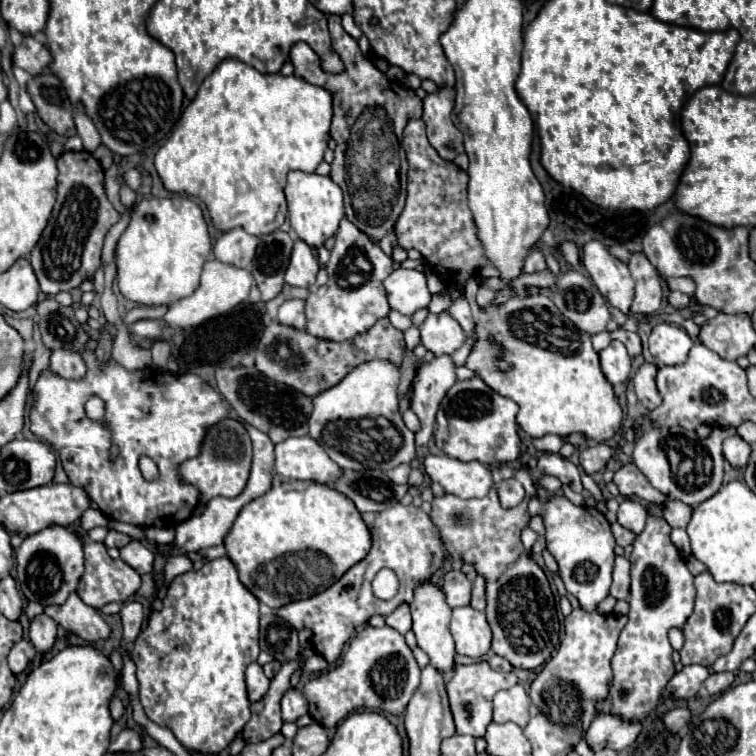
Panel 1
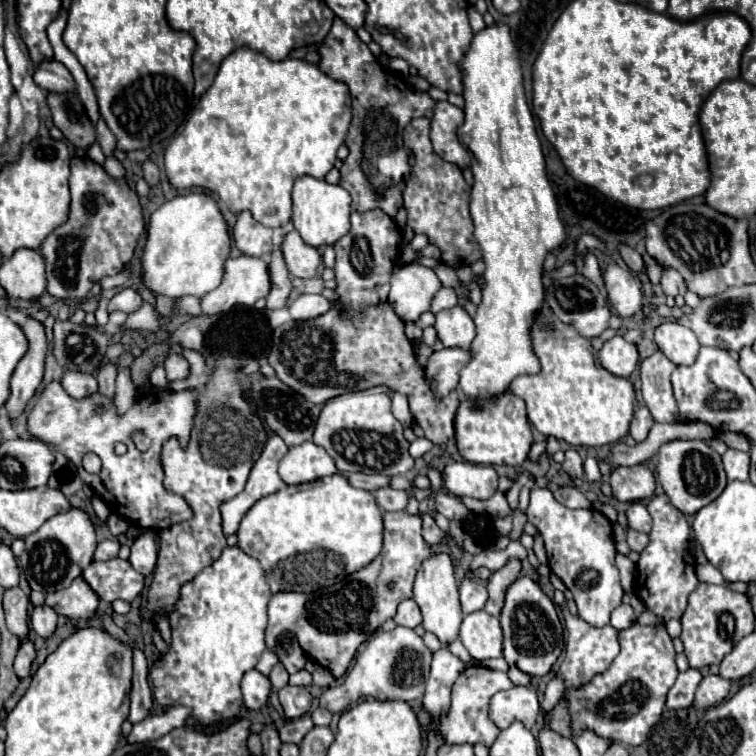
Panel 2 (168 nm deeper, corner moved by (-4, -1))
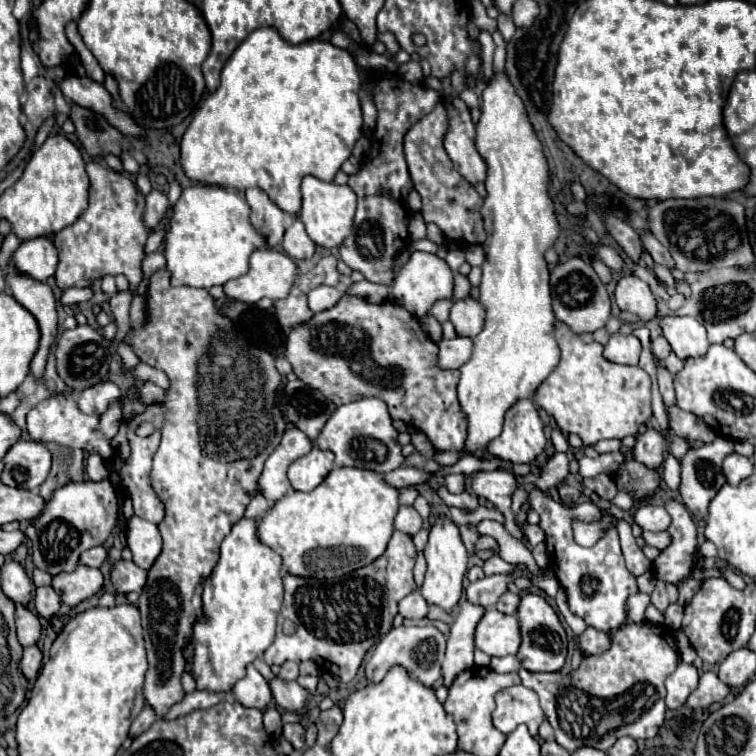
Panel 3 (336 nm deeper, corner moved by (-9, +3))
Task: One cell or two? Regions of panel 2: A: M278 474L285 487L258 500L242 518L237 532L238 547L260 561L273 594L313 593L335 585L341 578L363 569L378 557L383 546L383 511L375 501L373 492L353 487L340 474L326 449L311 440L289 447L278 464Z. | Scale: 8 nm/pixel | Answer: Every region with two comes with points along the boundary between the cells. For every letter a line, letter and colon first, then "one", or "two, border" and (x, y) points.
A: two, border (339, 473), (328, 474), (307, 483), (287, 484), (285, 486)

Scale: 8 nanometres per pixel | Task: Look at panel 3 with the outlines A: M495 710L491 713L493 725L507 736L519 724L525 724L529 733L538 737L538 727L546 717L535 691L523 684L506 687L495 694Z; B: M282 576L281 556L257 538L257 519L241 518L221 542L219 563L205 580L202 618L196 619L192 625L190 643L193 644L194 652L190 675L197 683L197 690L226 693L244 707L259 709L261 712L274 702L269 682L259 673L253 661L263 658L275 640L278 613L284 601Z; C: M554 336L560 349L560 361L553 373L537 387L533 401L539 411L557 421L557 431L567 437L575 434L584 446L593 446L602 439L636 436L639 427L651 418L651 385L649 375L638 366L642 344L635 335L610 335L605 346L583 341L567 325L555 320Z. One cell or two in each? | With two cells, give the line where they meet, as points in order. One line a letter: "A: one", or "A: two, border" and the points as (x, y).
A: one
B: two, border (252, 664), (250, 663), (245, 668), (244, 675), (232, 687), (231, 695)
C: two, border (604, 346), (602, 354), (609, 360), (620, 364), (637, 366)

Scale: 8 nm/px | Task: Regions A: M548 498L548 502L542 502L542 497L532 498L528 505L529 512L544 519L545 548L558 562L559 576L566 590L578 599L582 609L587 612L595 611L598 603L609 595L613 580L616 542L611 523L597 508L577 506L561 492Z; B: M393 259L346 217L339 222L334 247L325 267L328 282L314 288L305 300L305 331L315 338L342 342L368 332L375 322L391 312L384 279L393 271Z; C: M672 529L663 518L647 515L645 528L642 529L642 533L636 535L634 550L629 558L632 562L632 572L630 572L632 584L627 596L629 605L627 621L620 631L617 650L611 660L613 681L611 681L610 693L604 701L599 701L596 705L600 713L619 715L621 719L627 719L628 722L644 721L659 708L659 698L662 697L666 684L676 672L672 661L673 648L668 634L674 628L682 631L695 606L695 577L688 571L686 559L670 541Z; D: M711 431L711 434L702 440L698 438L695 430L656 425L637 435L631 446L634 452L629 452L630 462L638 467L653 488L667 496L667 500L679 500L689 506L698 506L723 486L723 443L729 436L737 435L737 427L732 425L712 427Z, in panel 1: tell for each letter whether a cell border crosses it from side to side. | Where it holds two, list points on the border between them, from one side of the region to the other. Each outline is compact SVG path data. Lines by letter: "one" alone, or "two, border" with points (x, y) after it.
A: one
B: one
C: one
D: one

